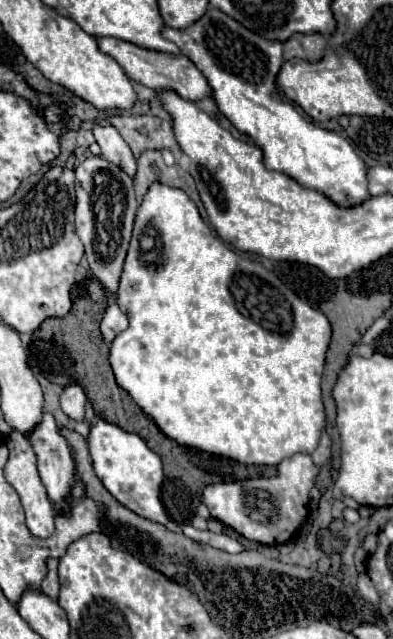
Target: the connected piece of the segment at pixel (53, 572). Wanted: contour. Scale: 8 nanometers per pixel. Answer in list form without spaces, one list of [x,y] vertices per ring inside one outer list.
[[[49,559],[47,561],[47,567],[49,567],[49,573],[47,573],[47,577],[45,577],[45,581],[43,581],[43,593],[47,595],[47,597],[53,597],[53,601],[57,601],[57,595],[59,595],[59,577],[57,577],[57,565],[59,565],[59,561],[57,559]]]

